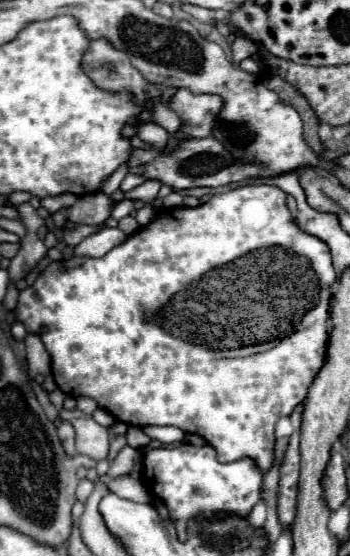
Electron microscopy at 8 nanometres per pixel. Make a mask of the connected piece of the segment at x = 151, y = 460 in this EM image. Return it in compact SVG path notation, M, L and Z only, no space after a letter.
M189 443L159 447L145 453L145 469L143 483L151 483L149 489L153 495L161 497L169 509L169 515L177 519L177 535L185 539L185 519L197 515L197 511L205 511L205 515L213 515L213 511L237 511L237 515L247 515L251 507L261 499L261 483L263 475L257 471L249 459L239 459L231 463L219 463L213 447L193 447Z

